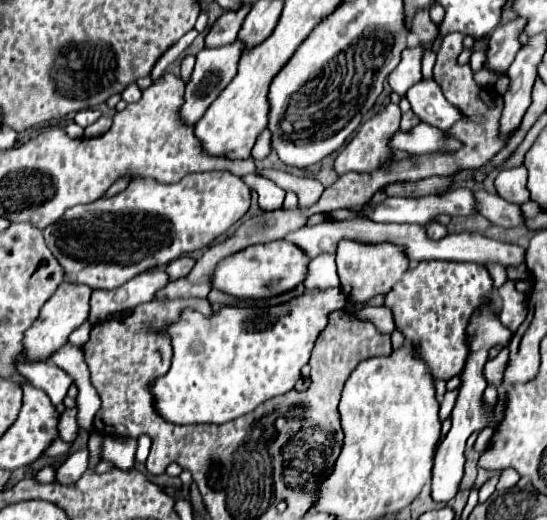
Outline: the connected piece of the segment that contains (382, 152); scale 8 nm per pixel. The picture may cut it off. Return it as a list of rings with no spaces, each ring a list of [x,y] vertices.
[[[387,104],[383,112],[367,120],[351,142],[339,152],[335,172],[371,172],[389,160],[389,138],[399,130],[397,104]]]

